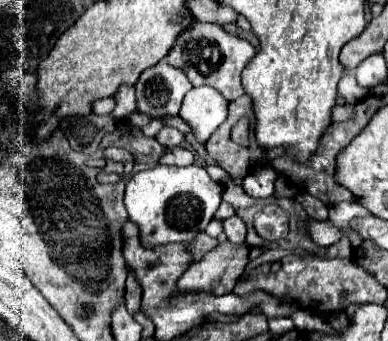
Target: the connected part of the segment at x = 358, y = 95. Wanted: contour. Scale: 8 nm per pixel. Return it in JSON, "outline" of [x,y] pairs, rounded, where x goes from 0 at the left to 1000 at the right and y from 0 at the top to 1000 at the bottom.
{"outline":[[[889,211],[889,223],[871,243],[871,273],[894,305],[920,305],[946,276],[946,264],[920,246],[910,211]]]}

